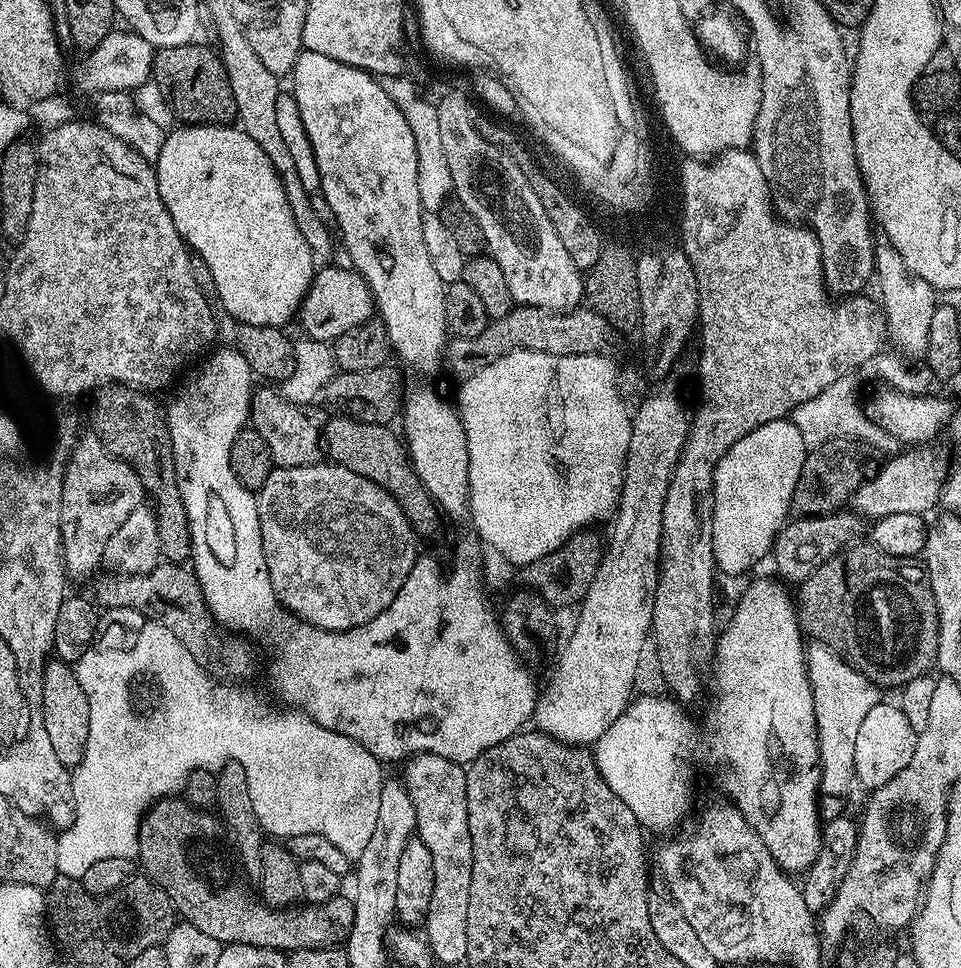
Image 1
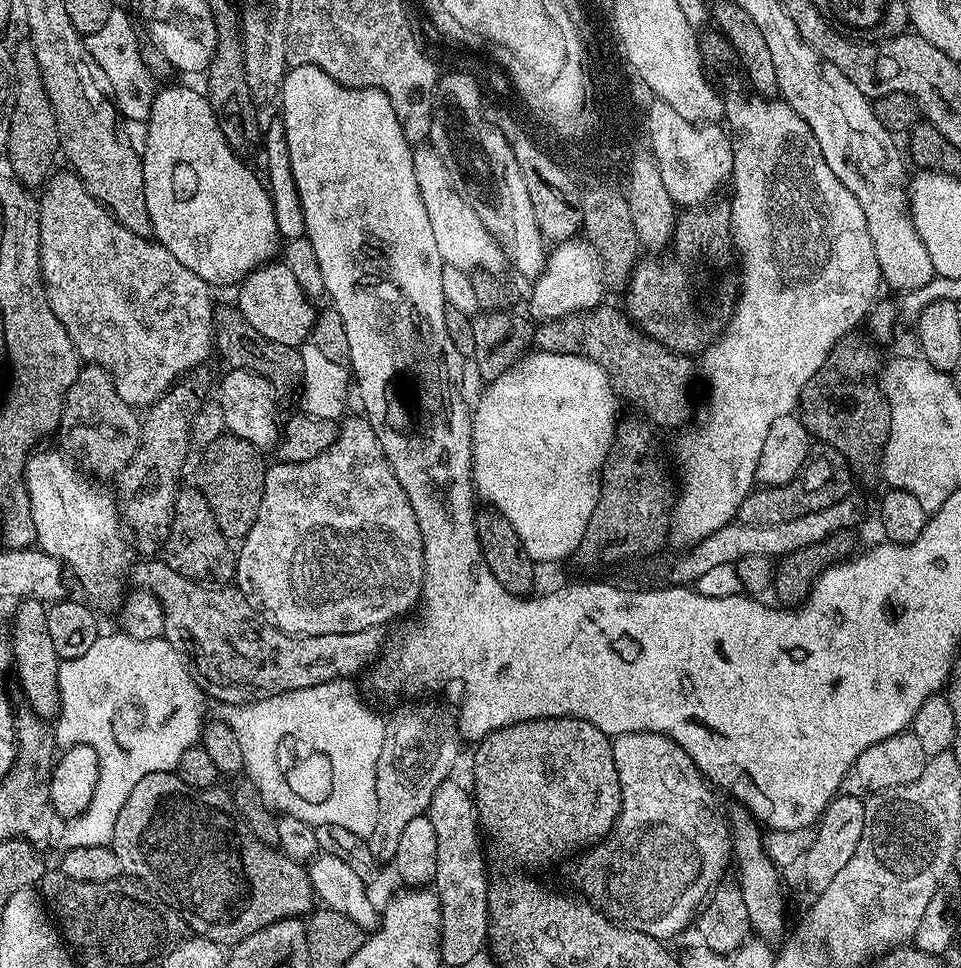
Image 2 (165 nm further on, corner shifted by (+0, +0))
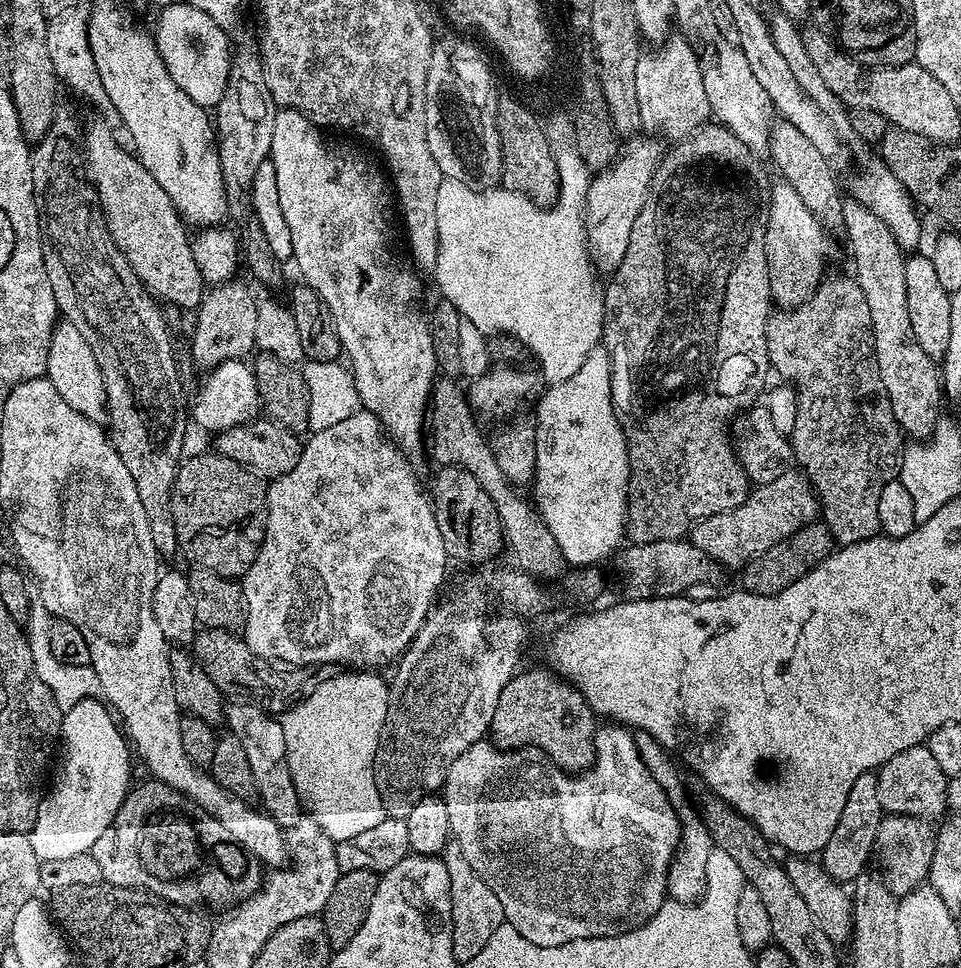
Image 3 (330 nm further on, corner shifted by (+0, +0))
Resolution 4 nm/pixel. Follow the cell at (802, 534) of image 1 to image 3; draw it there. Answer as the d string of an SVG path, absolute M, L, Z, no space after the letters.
M688 538L645 544L629 543L619 549L615 560L617 570L624 572L623 595L629 600L649 600L655 596L682 596L690 586L699 583L720 586L723 585L726 573L718 561L705 556Z

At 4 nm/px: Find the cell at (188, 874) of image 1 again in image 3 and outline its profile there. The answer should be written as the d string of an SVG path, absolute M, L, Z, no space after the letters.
M147 779L140 785L137 783L129 787L128 797L116 811L112 827L104 831L98 842L94 842L91 853L94 862L98 862L102 869L104 883L146 891L154 888L156 892L184 903L196 899L210 900L214 910L231 910L242 901L250 899L260 889L262 864L249 856L239 844L225 842L220 823L202 806L198 806L198 802L174 790L174 786L166 786L161 780Z

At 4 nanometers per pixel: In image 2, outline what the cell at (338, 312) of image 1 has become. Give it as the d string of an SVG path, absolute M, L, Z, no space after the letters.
M283 262L261 264L251 274L245 276L238 285L235 307L262 334L262 338L270 338L270 342L282 342L282 346L300 348L312 335L312 327L318 315L317 309L312 309L309 293L290 274Z

